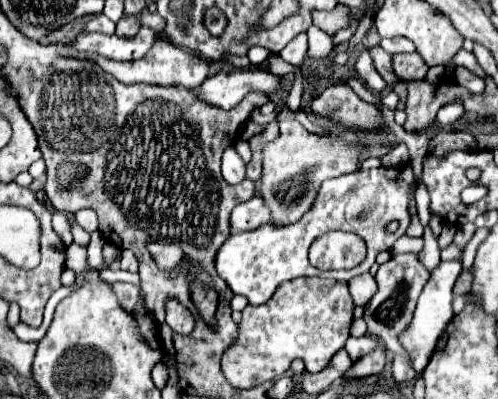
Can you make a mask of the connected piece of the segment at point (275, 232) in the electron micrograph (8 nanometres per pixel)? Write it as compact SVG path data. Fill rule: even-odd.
M378 167L378 169L358 169L354 173L348 173L348 175L340 175L336 179L328 179L320 185L320 191L316 193L316 199L314 199L314 205L308 213L304 213L304 217L296 223L290 223L290 225L272 225L272 223L266 223L254 231L244 231L244 233L236 233L232 235L218 251L216 255L216 269L218 269L218 275L228 283L228 287L236 293L236 295L244 295L250 305L262 305L266 303L266 299L276 291L276 287L284 281L290 281L290 279L296 279L296 277L332 277L336 281L350 281L354 279L356 275L362 275L362 273L368 273L368 269L372 267L374 259L378 253L382 251L388 251L392 249L394 241L398 237L404 235L406 227L410 225L410 211L408 211L408 205L410 205L410 197L416 193L416 177L412 175L412 169L404 169L404 167ZM398 219L400 221L400 227L398 231L388 231L388 225L390 221ZM334 229L344 229L344 231L352 231L356 235L360 235L366 245L368 245L368 255L366 259L354 267L352 271L318 271L314 269L310 263L308 263L308 247L312 245L312 241L326 233L326 231L334 231Z

